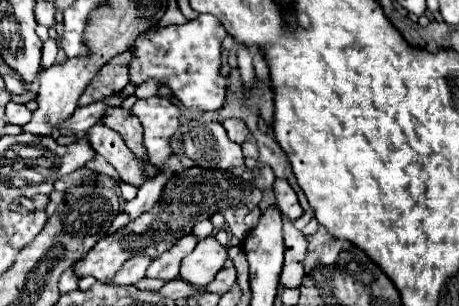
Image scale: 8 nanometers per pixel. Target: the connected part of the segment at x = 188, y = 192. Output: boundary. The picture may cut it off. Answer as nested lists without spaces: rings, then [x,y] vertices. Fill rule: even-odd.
[[[197,166],[175,174],[165,184],[161,198],[149,212],[141,214],[137,220],[131,220],[125,228],[121,228],[113,236],[105,236],[101,242],[97,242],[97,246],[93,246],[93,250],[89,250],[89,254],[75,264],[75,272],[79,276],[95,276],[99,282],[111,282],[113,274],[123,266],[123,262],[133,258],[133,250],[149,258],[153,258],[149,252],[155,252],[155,256],[159,256],[165,250],[169,250],[181,236],[191,234],[193,226],[199,220],[215,212],[221,212],[231,232],[239,240],[243,240],[247,236],[243,218],[261,202],[261,192],[253,184],[241,184],[235,180],[243,180],[243,178],[237,178],[227,170],[207,170]]]

